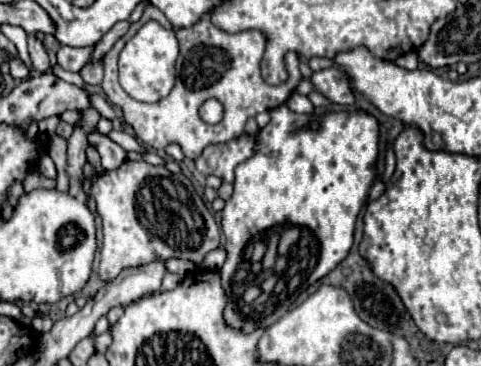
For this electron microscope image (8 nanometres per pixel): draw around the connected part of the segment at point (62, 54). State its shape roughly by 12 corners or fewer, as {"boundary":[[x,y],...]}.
{"boundary":[[67,47],[57,51],[57,63],[79,71],[91,59],[91,47]]}

